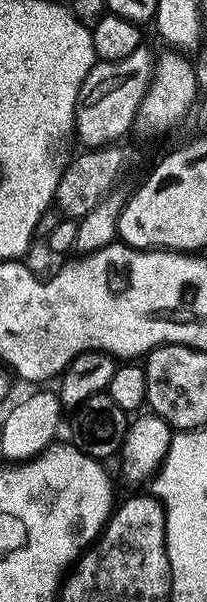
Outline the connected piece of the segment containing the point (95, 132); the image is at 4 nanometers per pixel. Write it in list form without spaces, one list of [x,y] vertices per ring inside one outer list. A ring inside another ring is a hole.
[[[141,47],[137,54],[121,58],[121,62],[96,63],[81,90],[79,105],[75,108],[73,132],[74,135],[79,135],[84,149],[109,148],[123,142],[119,140],[125,139],[127,135],[132,135],[141,102],[145,102],[145,94],[155,77],[157,56],[149,48]]]

